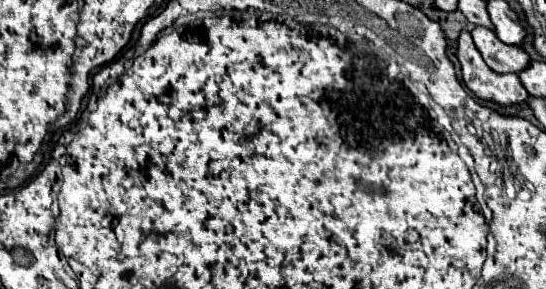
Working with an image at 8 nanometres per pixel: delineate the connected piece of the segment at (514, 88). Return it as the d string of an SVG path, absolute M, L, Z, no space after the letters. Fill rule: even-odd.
M461 32L457 40L457 58L463 72L463 82L483 100L493 100L503 106L527 100L527 90L521 86L517 74L497 74L485 66L479 50L473 46L471 34Z

